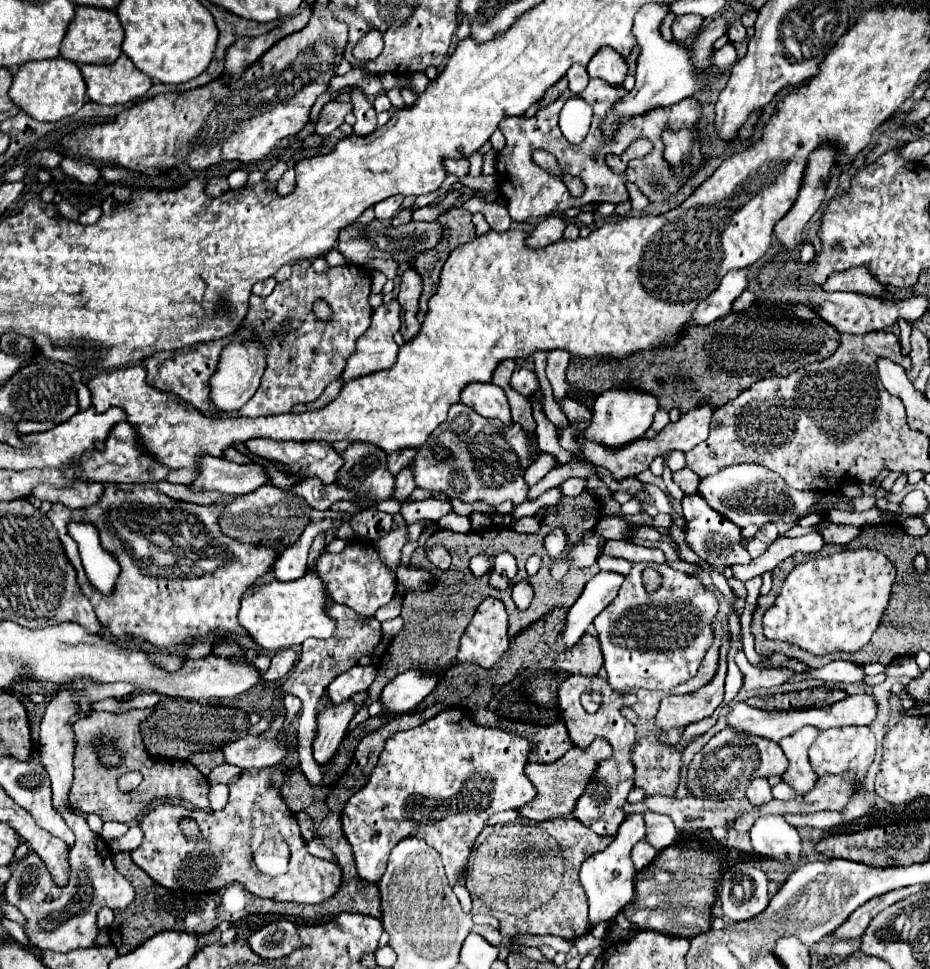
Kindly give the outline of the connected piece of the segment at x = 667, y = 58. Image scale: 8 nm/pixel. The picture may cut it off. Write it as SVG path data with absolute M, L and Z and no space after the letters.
M646 4L634 16L632 34L634 34L634 38L638 42L638 48L640 48L640 54L638 54L638 60L636 60L636 86L624 96L624 100L620 100L620 104L616 104L616 108L612 112L608 112L606 120L602 122L602 132L604 132L606 138L612 138L618 124L624 122L630 116L644 114L644 112L648 112L652 108L658 108L658 106L676 104L684 98L690 98L692 94L702 94L704 90L710 88L710 84L718 82L724 76L724 72L736 62L736 48L732 42L728 42L724 48L712 50L712 54L710 54L710 60L712 60L710 72L700 70L698 66L694 66L692 46L690 44L680 44L676 40L666 40L660 32L660 26L662 26L664 16L668 12L670 10L668 10L666 4Z

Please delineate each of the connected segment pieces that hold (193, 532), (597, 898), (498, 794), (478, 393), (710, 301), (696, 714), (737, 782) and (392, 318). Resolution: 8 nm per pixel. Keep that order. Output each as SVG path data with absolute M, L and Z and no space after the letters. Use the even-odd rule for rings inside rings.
M140 484L130 490L106 486L100 502L80 510L56 502L46 516L52 520L64 554L76 570L80 590L90 600L102 628L116 640L142 638L162 652L202 640L210 634L230 632L248 636L246 628L238 622L242 594L274 568L278 556L270 546L246 544L222 534L222 504L200 506L180 502ZM68 520L88 520L96 524L108 552L116 552L122 574L112 596L100 596L100 592L88 584L76 542L70 536L60 536Z
M628 814L626 820L620 824L612 844L604 848L602 852L592 854L586 858L580 866L580 884L586 892L586 898L590 900L590 926L598 926L600 922L610 922L614 920L634 898L634 868L632 860L628 856L628 850L644 840L646 836L646 822L642 814Z
M460 706L446 708L412 730L396 732L386 740L370 780L346 802L342 810L344 834L352 844L360 878L366 882L378 882L384 874L392 848L408 836L420 836L442 854L448 882L452 886L458 884L472 846L488 818L504 810L530 804L536 798L538 792L532 788L534 784L524 774L530 752L532 742L528 742L524 736L510 734L500 728L478 726L470 718L468 708Z
M472 382L460 392L460 402L476 410L480 416L498 418L506 424L512 422L510 406L504 396L504 390L490 382Z
M732 270L728 272L720 286L706 298L700 300L694 314L692 314L692 322L698 326L708 326L710 322L718 320L720 316L726 316L732 308L732 302L744 292L748 284L748 270Z
M722 638L720 660L714 678L704 684L700 690L682 694L682 696L664 696L660 710L656 714L656 730L662 736L668 736L672 730L682 730L688 724L700 722L722 704L724 700L724 676L726 676L726 658L730 650L730 640Z
M730 728L720 730L716 736L710 738L710 742L692 758L686 786L692 796L696 798L746 798L748 784L758 776L770 778L770 776L782 776L788 770L788 758L784 756L778 742L766 740L762 736L754 736L748 732L736 732Z
M398 302L382 304L374 310L372 324L360 336L358 350L350 356L342 380L354 380L364 374L372 374L378 370L388 370L396 362L398 344L394 342L394 334L400 328L400 306Z

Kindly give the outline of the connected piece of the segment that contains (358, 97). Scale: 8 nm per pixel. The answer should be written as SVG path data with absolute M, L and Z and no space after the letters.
M352 88L350 100L354 104L354 116L356 116L354 132L372 134L376 130L376 110L374 110L372 102L362 94L360 88Z

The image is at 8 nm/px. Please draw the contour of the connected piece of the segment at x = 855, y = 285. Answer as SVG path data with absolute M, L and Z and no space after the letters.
M852 268L844 272L832 272L818 288L826 292L856 292L866 296L884 296L884 286L870 276L866 268Z

